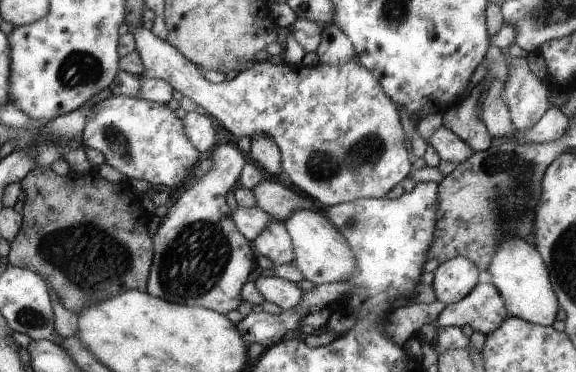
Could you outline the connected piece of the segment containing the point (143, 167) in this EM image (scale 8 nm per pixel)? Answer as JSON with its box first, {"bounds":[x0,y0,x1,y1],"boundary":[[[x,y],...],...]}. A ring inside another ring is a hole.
{"bounds":[82,94,200,187],"boundary":[[[113,94],[91,107],[82,138],[83,147],[104,153],[105,163],[126,175],[128,180],[144,180],[152,187],[176,187],[188,177],[192,165],[200,157],[200,153],[185,133],[184,121],[178,121],[178,117],[166,104],[121,94]]]}

